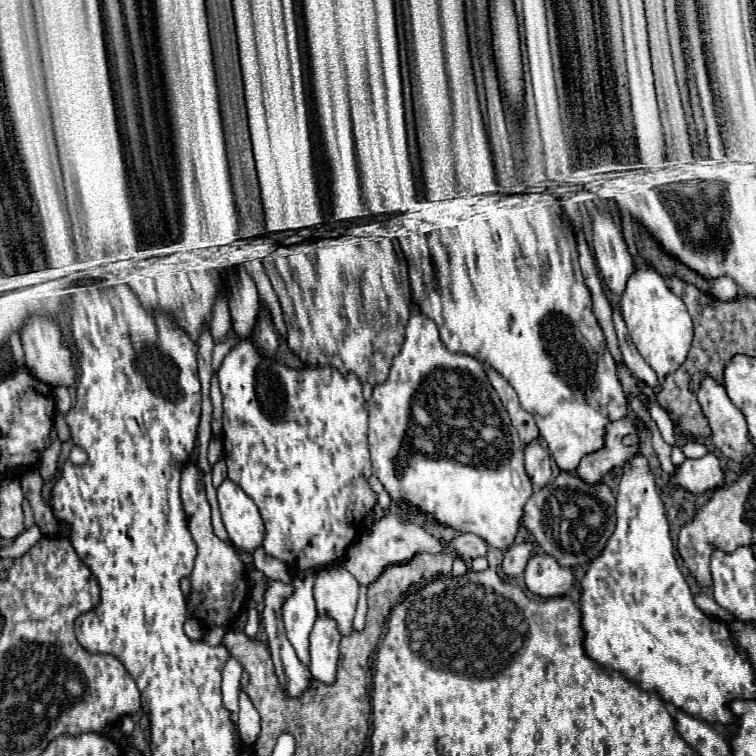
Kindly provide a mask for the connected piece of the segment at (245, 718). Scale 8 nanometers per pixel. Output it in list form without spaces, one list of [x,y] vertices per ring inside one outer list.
[[[240,691],[240,695],[238,695],[238,705],[240,705],[240,711],[238,711],[240,739],[244,745],[252,745],[252,743],[256,743],[256,739],[260,735],[260,715],[244,691]]]

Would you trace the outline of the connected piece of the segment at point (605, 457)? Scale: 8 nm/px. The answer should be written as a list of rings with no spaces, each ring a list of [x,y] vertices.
[[[628,417],[610,421],[606,425],[604,445],[598,451],[592,451],[582,457],[582,461],[576,469],[580,479],[584,479],[586,483],[598,483],[606,473],[622,467],[624,459],[628,459],[628,455],[632,455],[632,451],[628,451],[628,447],[622,445],[622,437],[628,435],[628,431],[638,431],[638,429],[640,429],[638,421],[628,419]]]

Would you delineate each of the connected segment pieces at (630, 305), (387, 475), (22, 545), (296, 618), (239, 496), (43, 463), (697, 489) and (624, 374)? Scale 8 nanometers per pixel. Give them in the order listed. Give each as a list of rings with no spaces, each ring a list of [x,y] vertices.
[[[640,263],[630,275],[620,299],[620,313],[638,353],[660,375],[660,379],[684,363],[692,343],[692,319],[684,301],[666,287],[662,275],[654,267]]]
[[[414,301],[404,345],[392,361],[388,379],[374,387],[368,403],[372,467],[392,501],[398,507],[428,513],[440,525],[474,533],[496,549],[508,549],[520,529],[524,503],[532,495],[532,483],[524,471],[524,445],[488,381],[484,365],[470,355],[450,353],[440,341],[436,325]]]
[[[38,527],[26,529],[22,535],[18,535],[14,539],[14,543],[10,545],[10,549],[6,547],[6,557],[20,557],[20,555],[24,555],[38,539],[40,539],[40,529]]]
[[[304,571],[304,575],[294,577],[294,593],[286,599],[282,607],[284,615],[284,627],[288,641],[296,649],[298,659],[308,665],[310,653],[308,653],[308,637],[312,631],[312,625],[316,621],[316,607],[312,607],[312,583],[316,579],[314,571]]]
[[[224,479],[218,487],[218,503],[230,541],[250,553],[260,547],[264,539],[264,523],[256,503],[230,479]]]
[[[52,427],[52,433],[50,433],[50,439],[52,439],[52,443],[50,443],[50,447],[48,447],[48,451],[44,451],[44,455],[42,455],[42,459],[40,459],[40,475],[42,475],[42,479],[44,481],[52,481],[54,479],[54,475],[56,475],[56,471],[58,471],[58,457],[60,457],[60,449],[62,449],[62,443],[60,443],[60,439],[56,437],[56,429]]]
[[[708,453],[702,459],[684,459],[684,463],[678,465],[670,477],[670,483],[678,489],[686,489],[698,495],[722,485],[724,471],[720,469],[718,457],[714,453]]]
[[[618,363],[616,365],[616,371],[618,371],[618,379],[620,379],[620,383],[622,383],[622,387],[624,387],[624,393],[626,393],[626,399],[630,401],[632,397],[638,397],[640,401],[642,401],[642,405],[644,405],[644,409],[648,407],[648,403],[652,401],[650,397],[646,397],[644,393],[642,393],[642,389],[638,387],[638,381],[630,375],[630,371],[626,369],[626,365],[624,363]]]

